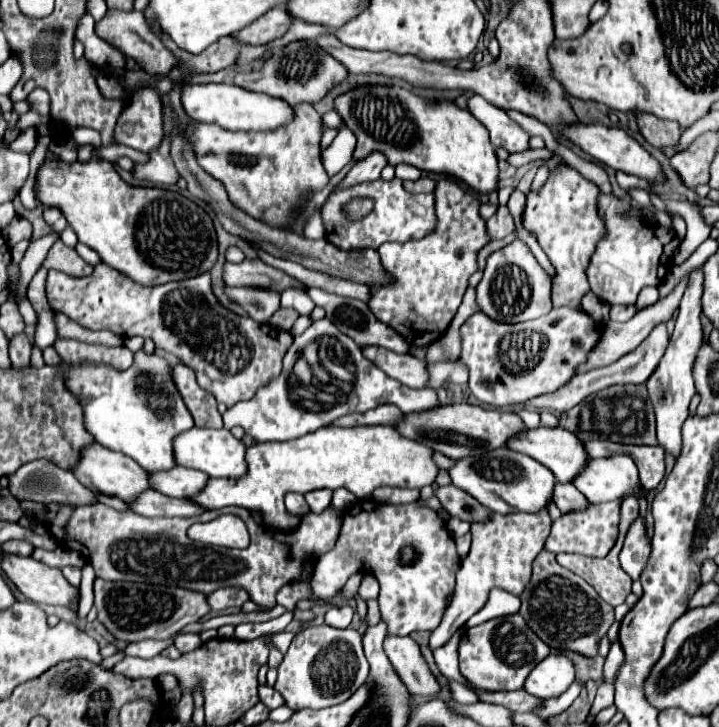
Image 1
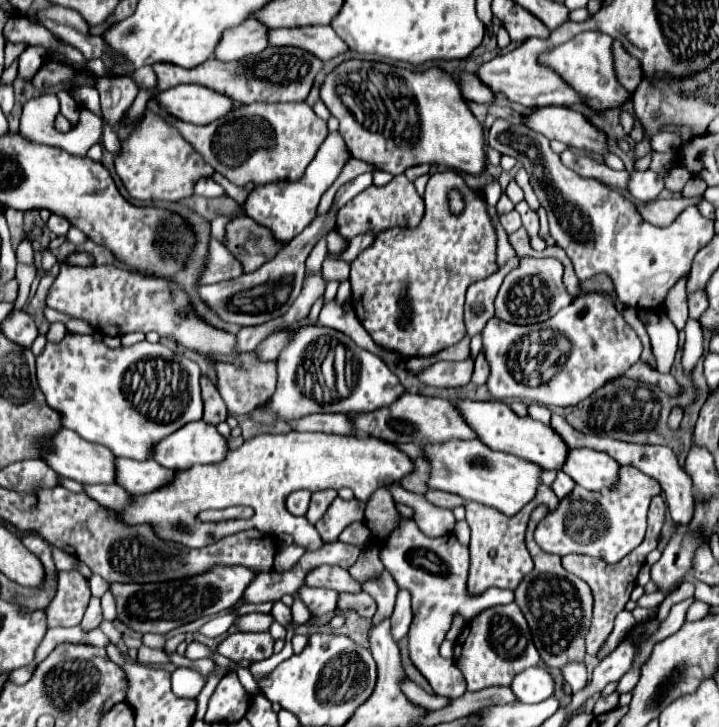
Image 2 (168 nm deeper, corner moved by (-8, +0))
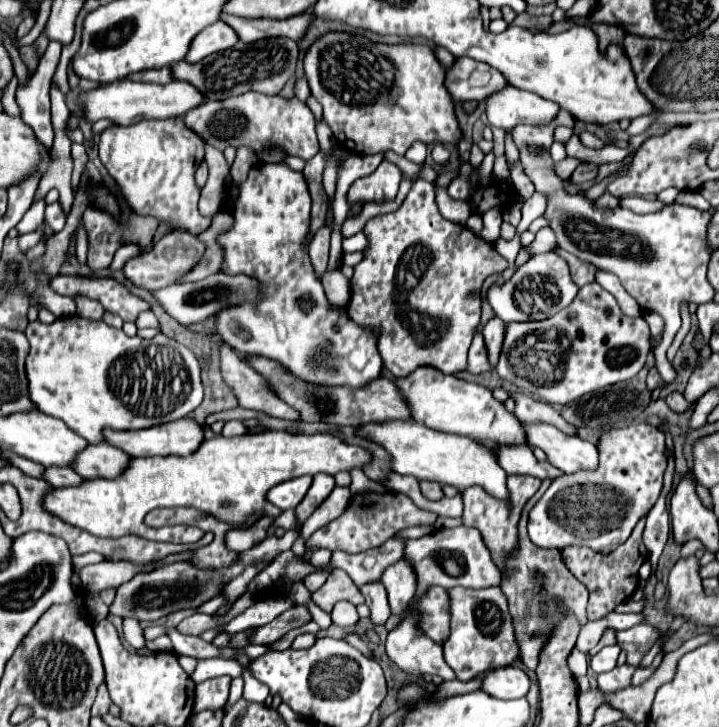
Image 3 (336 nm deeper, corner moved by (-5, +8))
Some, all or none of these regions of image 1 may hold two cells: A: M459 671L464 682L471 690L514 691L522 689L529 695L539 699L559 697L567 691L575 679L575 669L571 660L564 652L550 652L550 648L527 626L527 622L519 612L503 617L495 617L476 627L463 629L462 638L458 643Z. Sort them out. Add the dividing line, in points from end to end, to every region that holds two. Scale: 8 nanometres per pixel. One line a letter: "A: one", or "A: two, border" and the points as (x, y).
A: two, border (550, 653), (526, 675), (522, 684), (523, 689)

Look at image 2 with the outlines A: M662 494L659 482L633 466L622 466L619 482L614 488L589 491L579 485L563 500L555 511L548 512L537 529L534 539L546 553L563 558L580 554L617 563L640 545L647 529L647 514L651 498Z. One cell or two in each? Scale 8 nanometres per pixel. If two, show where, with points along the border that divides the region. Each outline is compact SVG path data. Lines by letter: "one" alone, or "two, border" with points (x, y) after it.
A: one

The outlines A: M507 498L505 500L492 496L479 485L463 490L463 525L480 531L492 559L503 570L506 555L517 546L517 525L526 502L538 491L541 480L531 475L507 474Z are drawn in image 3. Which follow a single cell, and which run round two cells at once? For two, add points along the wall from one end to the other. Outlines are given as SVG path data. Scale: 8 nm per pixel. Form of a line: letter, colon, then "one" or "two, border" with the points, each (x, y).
A: one

